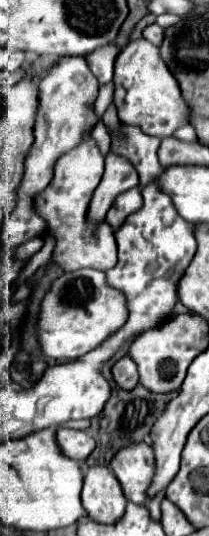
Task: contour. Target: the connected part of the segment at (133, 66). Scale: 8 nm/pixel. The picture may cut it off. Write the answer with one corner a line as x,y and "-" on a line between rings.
136,39
120,51
114,65
114,85
114,103
118,107
118,117
124,119
124,123
136,123
146,135
164,139
174,135
176,129
190,123
190,107
180,93
180,85
170,67
160,57
160,49
150,41

